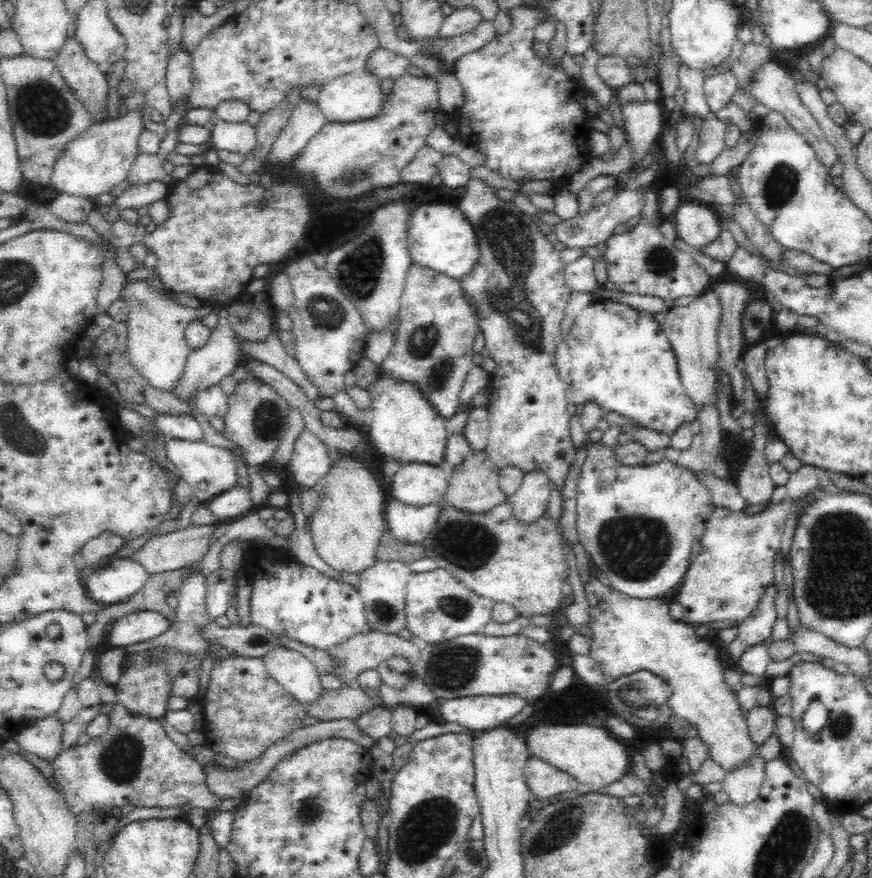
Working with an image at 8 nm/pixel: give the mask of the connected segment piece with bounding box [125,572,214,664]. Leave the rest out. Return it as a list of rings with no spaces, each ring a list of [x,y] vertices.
[[[192,572],[184,579],[182,586],[177,590],[178,606],[175,609],[175,619],[168,630],[156,638],[150,638],[150,640],[144,640],[144,642],[137,642],[125,647],[126,651],[134,653],[150,649],[154,650],[158,647],[170,647],[176,649],[182,655],[198,657],[201,664],[202,660],[208,656],[210,646],[212,646],[212,643],[201,632],[208,623],[214,621],[214,618],[208,614],[206,594],[207,585],[204,576],[201,572]]]

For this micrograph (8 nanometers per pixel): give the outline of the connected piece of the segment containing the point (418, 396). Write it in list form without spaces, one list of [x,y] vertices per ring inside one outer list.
[[[380,372],[376,380],[369,384],[367,391],[370,398],[369,409],[373,416],[365,431],[380,457],[399,461],[401,464],[437,465],[443,462],[447,442],[447,420],[438,414],[413,382],[398,380],[388,373]]]

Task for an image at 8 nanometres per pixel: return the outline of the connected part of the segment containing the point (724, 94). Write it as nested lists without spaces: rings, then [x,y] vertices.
[[[732,71],[705,77],[705,99],[710,112],[715,114],[715,112],[718,112],[721,108],[728,106],[738,90],[737,78]]]

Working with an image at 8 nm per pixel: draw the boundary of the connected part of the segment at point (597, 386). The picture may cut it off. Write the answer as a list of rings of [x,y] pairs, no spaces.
[[[595,301],[578,314],[565,342],[569,347],[572,376],[572,389],[566,394],[567,402],[580,407],[592,401],[601,405],[604,411],[619,412],[646,429],[657,430],[670,436],[681,424],[692,424],[697,418],[694,403],[687,402],[684,396],[677,359],[670,341],[652,315],[638,312],[626,304]]]

